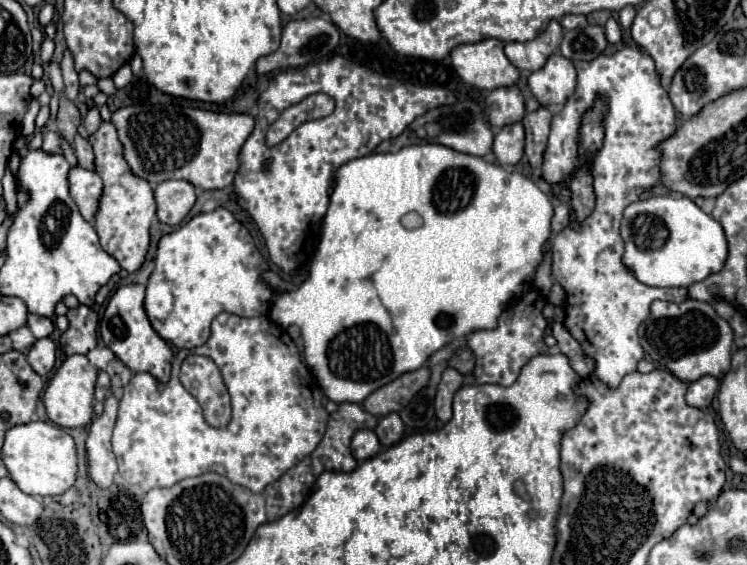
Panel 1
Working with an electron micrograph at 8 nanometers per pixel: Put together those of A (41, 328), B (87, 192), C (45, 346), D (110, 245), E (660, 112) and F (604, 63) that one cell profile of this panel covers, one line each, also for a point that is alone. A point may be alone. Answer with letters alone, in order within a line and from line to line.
A
B
C
D
E F

